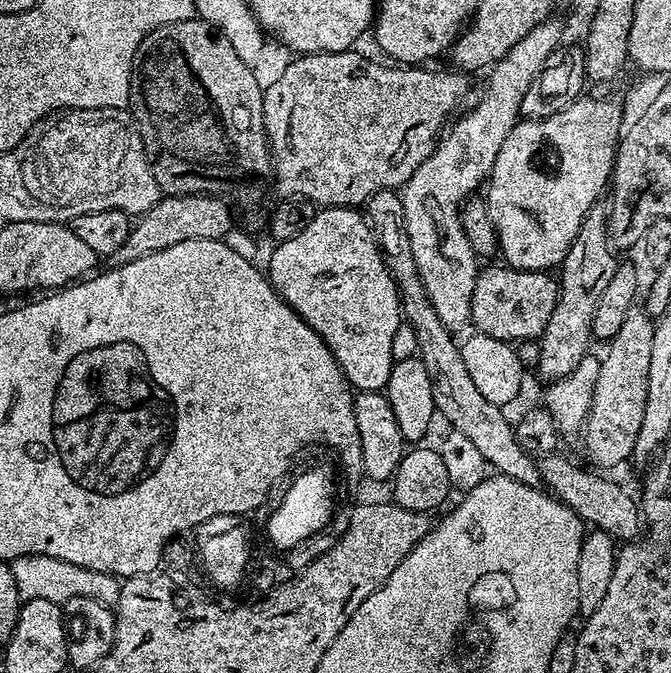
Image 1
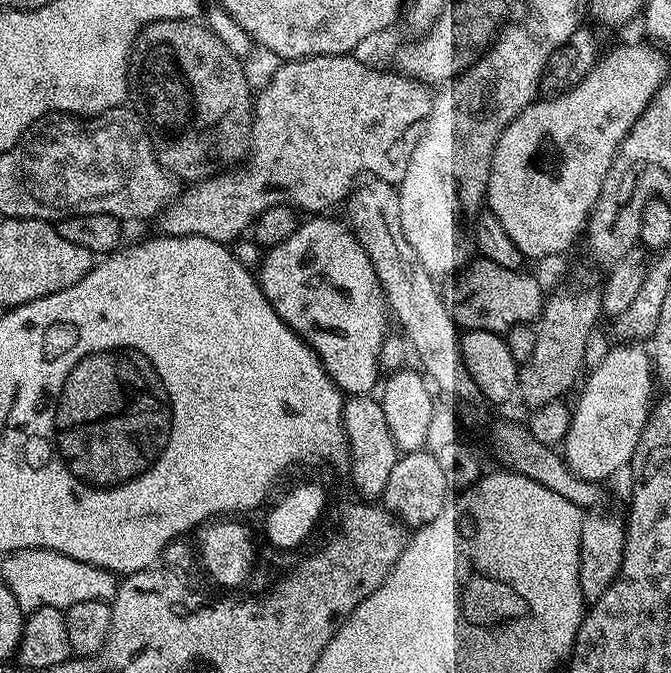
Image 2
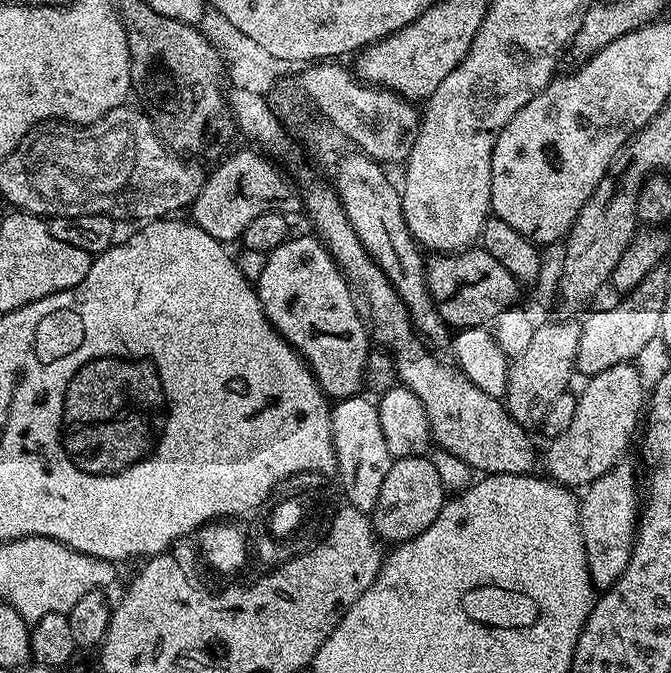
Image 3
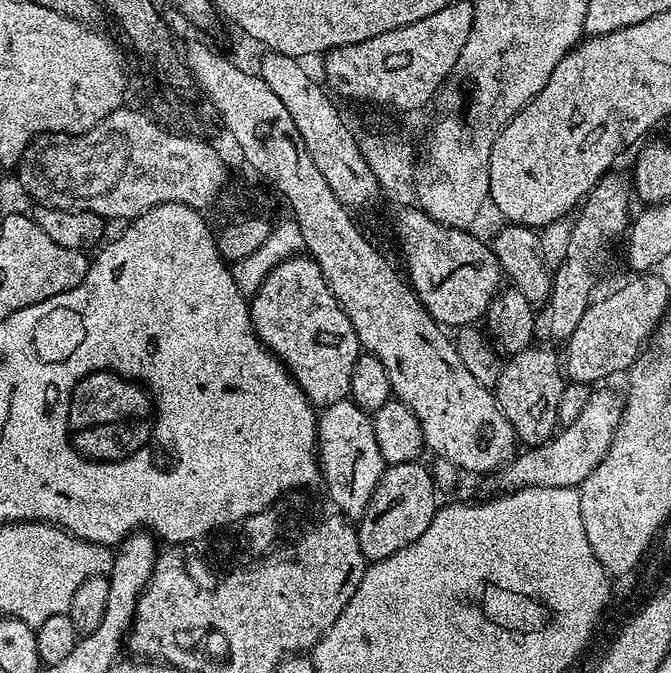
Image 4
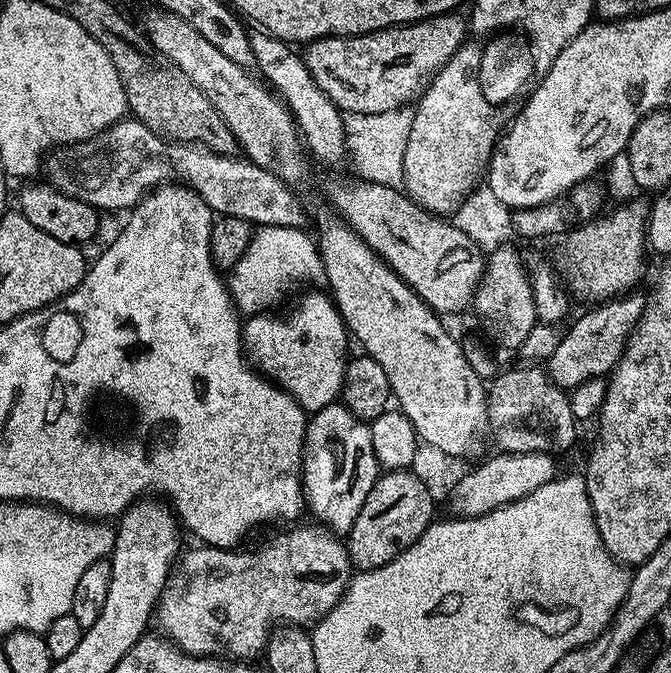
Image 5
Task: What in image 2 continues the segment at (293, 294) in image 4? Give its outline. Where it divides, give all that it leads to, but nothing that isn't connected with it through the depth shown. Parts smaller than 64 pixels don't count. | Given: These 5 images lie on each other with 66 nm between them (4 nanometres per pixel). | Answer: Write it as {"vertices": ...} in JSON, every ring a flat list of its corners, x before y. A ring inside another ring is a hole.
{"vertices":[[316,214,311,218,305,219,298,230,294,230,294,234,290,234,290,238,286,238,286,242,278,242,278,246,267,249,263,253,262,259,258,265,258,279,260,288,266,294,266,298,270,302,270,306,274,306,274,310,282,322,289,324,302,339,316,351,318,358,322,362,322,366,326,370,326,374,330,374,330,378,339,386,340,391,348,396,367,396,375,393,378,388,378,381,381,379,382,373,380,363,378,362,379,351,382,350,382,342,385,336,389,335,388,320,390,324,390,313,386,303,386,297,378,282,378,274,374,274,374,266,370,262,370,258,366,254,366,250,360,245,355,232,343,219,331,220,331,215]]}

